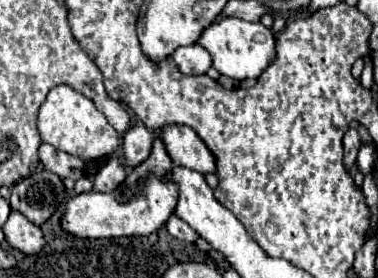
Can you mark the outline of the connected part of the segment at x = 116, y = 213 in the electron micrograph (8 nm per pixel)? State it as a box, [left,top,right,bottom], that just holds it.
[60,139,178,239]

